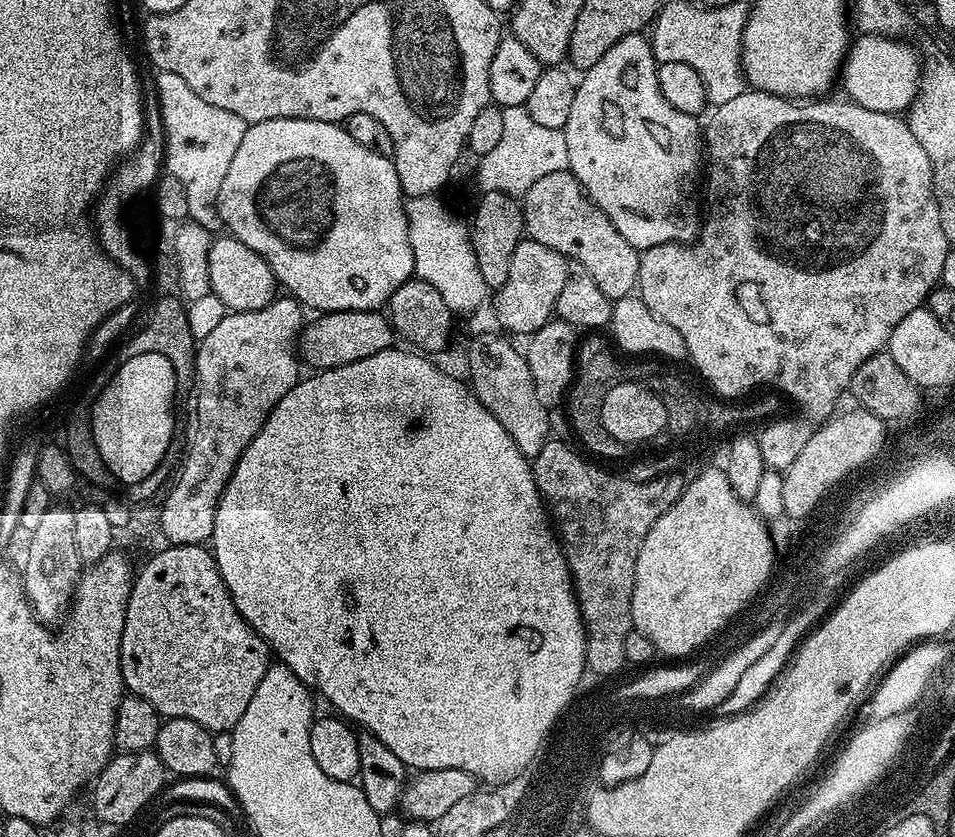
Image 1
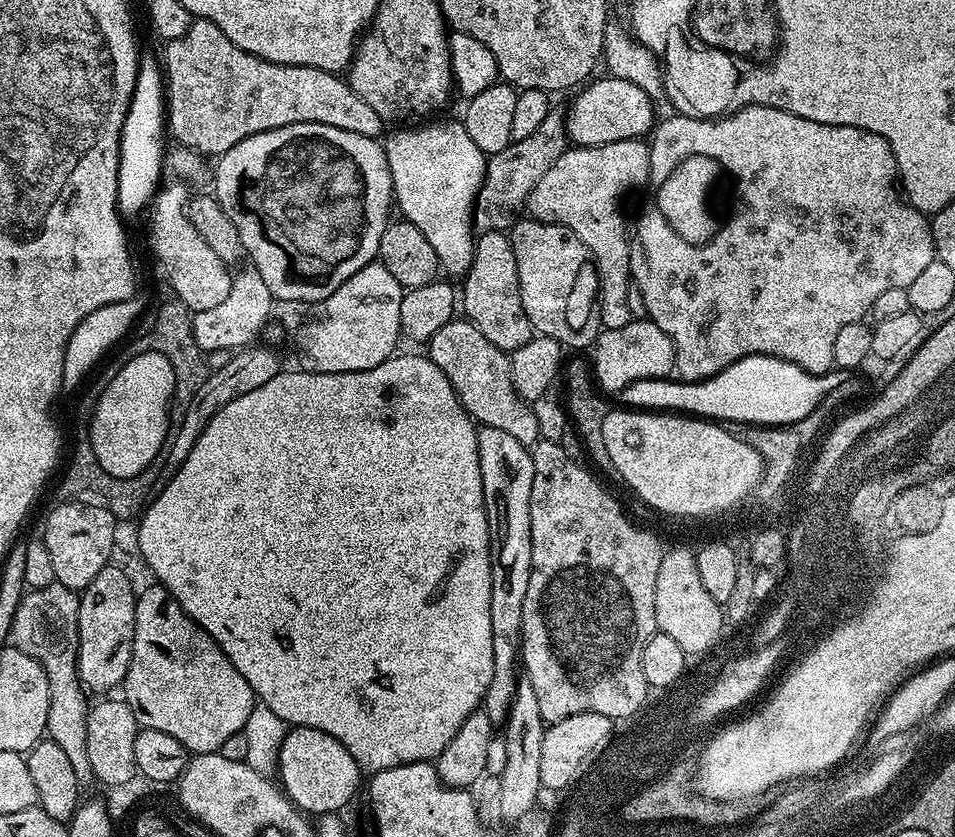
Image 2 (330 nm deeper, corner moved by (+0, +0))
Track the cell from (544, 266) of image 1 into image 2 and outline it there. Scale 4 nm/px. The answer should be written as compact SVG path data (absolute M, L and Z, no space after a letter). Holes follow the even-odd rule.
M520 218L510 229L510 239L514 250L514 262L518 262L518 286L522 294L522 310L530 318L533 329L541 336L554 338L565 349L591 349L602 331L600 309L596 303L598 285L596 264L585 246L566 226L547 224L541 220Z

